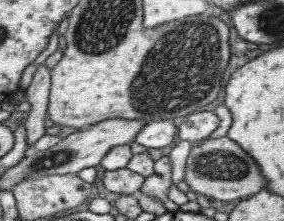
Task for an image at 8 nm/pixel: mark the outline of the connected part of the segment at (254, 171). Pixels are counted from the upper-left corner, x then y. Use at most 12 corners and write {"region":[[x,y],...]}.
{"region":[[228,137],[192,143],[183,180],[209,200],[265,186],[254,159]]}

